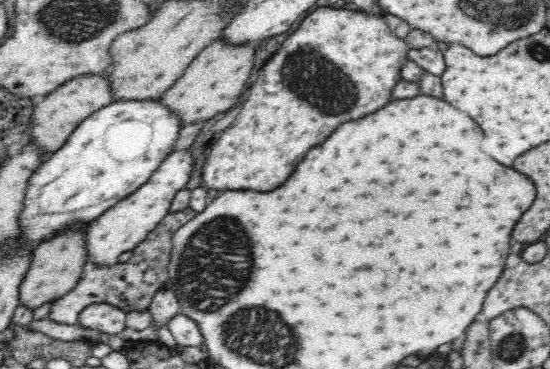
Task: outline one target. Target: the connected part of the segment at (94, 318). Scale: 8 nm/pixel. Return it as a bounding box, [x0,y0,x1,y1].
[79,304,126,336]

